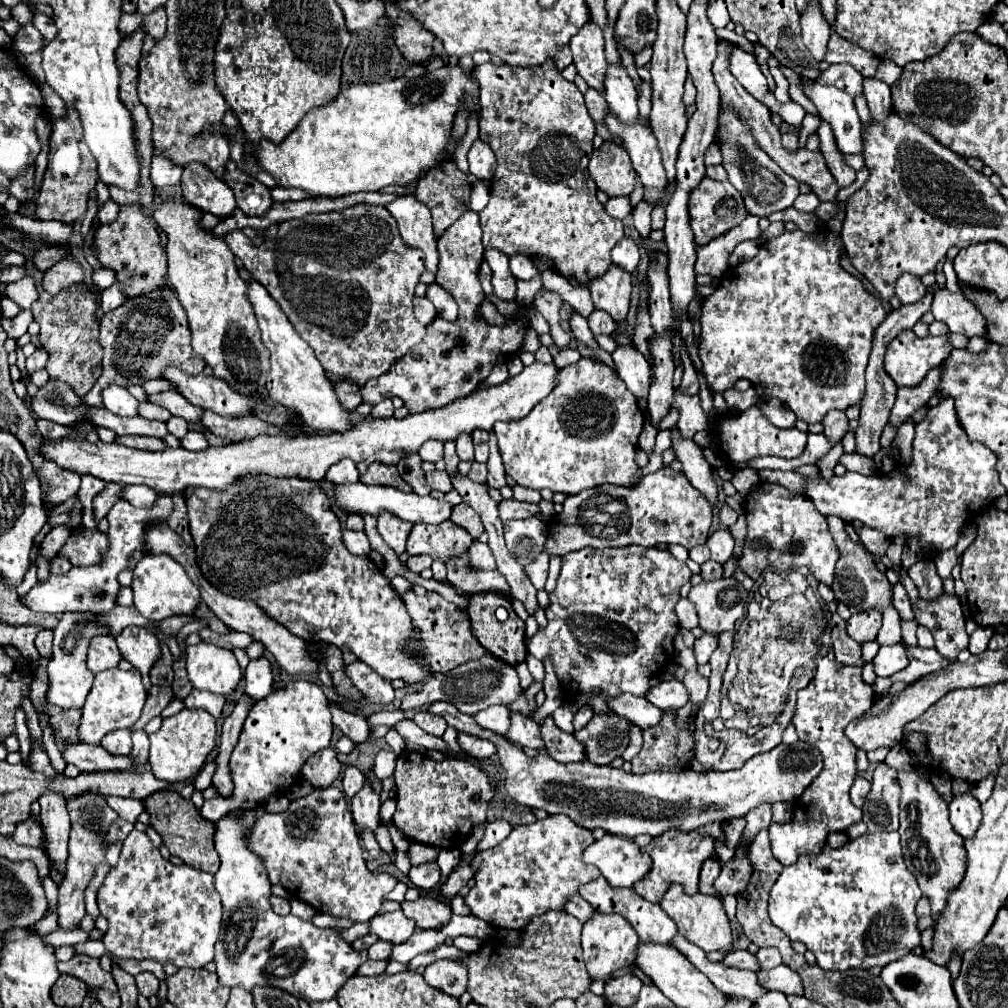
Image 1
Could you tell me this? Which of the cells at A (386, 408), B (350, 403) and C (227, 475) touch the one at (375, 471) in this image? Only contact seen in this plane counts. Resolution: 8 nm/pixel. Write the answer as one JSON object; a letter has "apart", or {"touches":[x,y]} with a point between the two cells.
{"A":"apart","B":"apart","C":{"touches":[382,462]}}

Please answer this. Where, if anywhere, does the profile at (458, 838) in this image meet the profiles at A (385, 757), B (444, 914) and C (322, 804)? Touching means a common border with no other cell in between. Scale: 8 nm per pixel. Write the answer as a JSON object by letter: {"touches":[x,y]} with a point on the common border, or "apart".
{"A":{"touches":[395,765]},"B":"apart","C":"apart"}

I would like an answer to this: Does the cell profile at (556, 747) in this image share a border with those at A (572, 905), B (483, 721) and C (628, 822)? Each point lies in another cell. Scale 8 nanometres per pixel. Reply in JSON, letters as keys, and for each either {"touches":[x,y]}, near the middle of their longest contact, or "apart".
{"A":"apart","B":"apart","C":{"touches":[560,761]}}

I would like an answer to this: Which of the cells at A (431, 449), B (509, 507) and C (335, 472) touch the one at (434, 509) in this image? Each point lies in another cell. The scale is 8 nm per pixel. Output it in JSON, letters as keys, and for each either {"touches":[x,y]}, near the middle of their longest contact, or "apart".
{"A":"apart","B":"apart","C":{"touches":[346,483]}}

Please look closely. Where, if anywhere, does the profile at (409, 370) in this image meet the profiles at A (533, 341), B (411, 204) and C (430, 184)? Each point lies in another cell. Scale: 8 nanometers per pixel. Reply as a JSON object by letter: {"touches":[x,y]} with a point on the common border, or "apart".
{"A":{"touches":[523,338]},"B":{"touches":[438,256]},"C":{"touches":[453,222]}}

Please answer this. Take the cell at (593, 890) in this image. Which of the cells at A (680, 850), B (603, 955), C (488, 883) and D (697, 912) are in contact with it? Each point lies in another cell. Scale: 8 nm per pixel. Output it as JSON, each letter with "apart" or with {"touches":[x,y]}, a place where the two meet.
{"A":{"touches":[643,896]},"B":{"touches":[624,918]},"C":{"touches":[588,882]},"D":{"touches":[668,916]}}

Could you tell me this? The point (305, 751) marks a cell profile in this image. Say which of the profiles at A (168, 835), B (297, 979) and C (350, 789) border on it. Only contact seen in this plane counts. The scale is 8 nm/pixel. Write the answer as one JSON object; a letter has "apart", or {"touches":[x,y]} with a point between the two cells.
{"A":{"touches":[204,818]},"B":{"touches":[232,812]},"C":"apart"}

